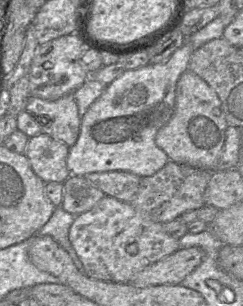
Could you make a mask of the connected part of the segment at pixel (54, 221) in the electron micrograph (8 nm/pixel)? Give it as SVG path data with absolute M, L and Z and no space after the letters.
M61 206L54 209L48 222L41 227L37 235L52 237L70 255L78 270L83 270L82 263L78 258L69 240L69 229L75 220L75 215L66 212Z

